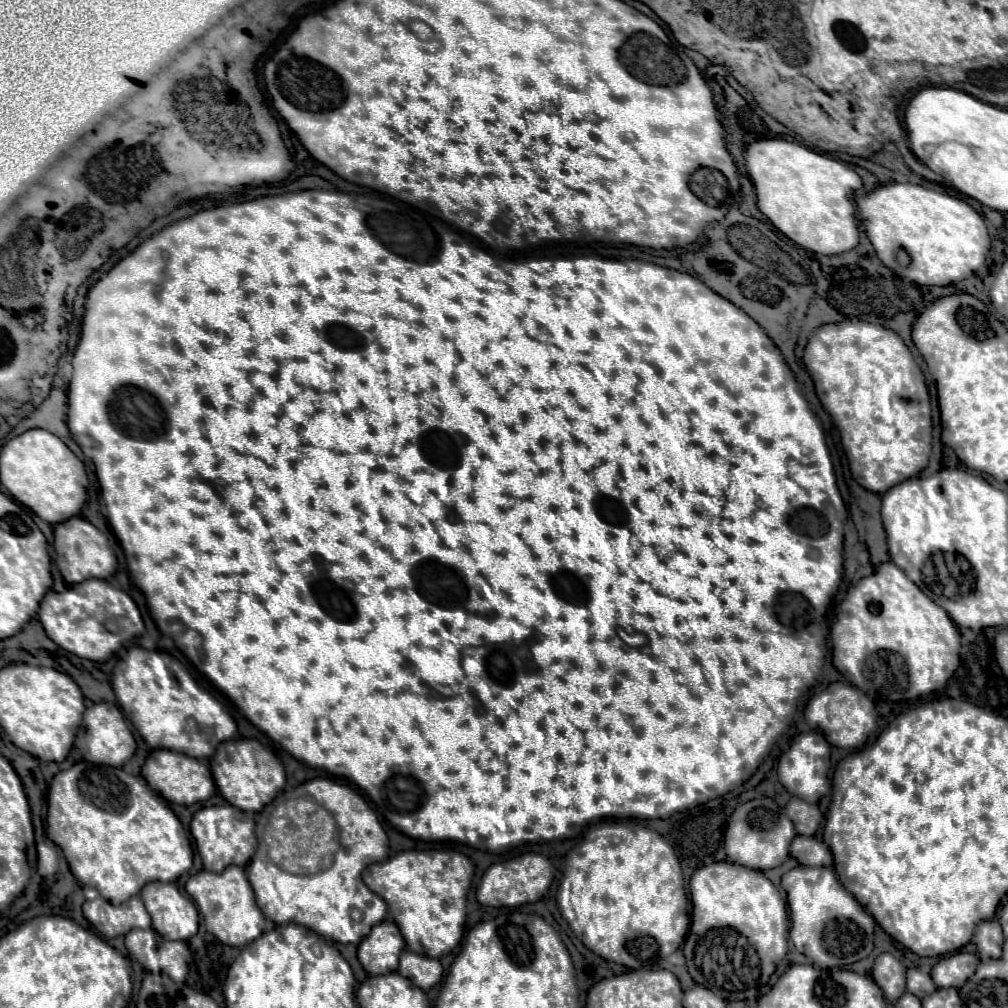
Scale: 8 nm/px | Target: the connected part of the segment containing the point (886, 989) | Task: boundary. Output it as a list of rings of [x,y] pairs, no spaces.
[[[887,952],[879,954],[873,964],[871,976],[877,982],[877,986],[883,990],[883,994],[889,1002],[895,1002],[903,996],[903,992],[905,992],[905,966],[895,956],[891,956]]]

